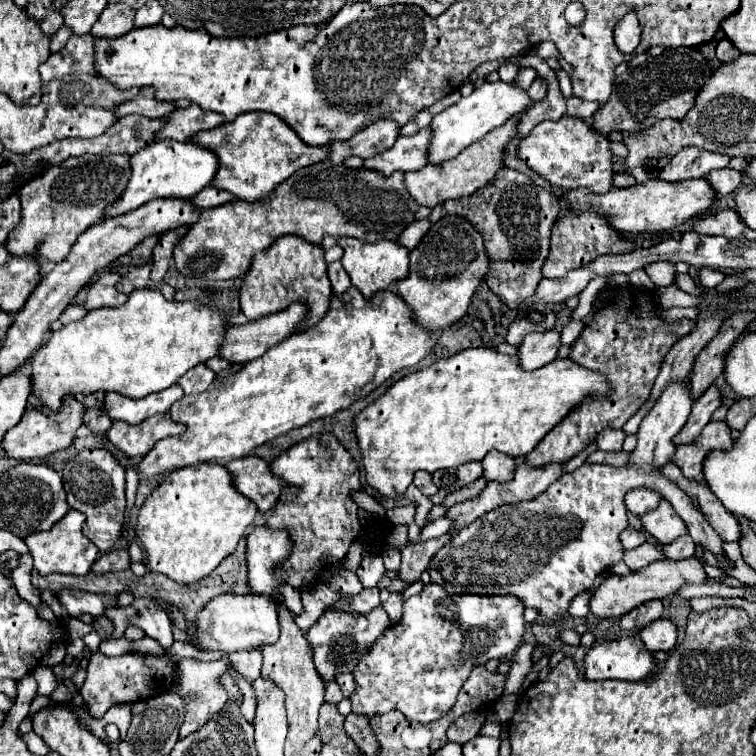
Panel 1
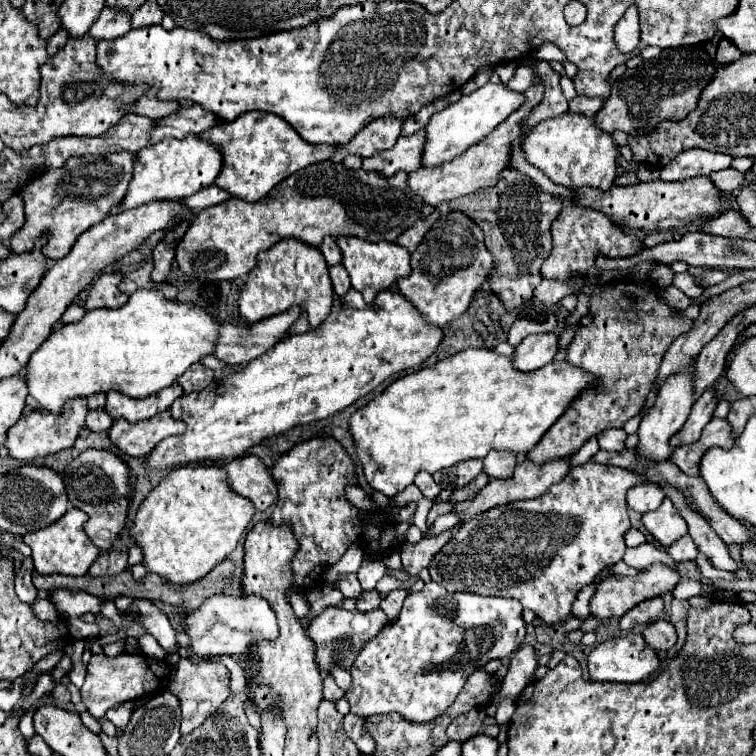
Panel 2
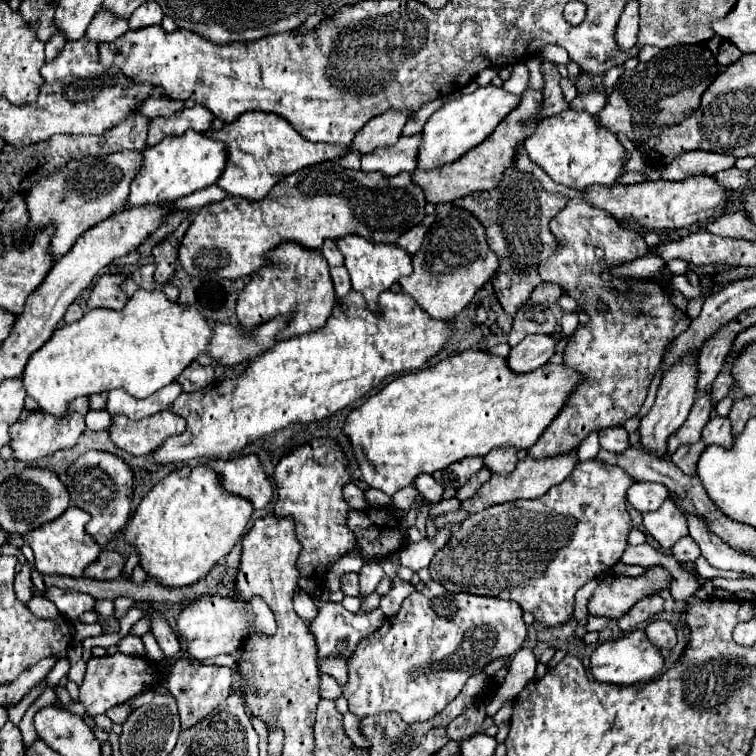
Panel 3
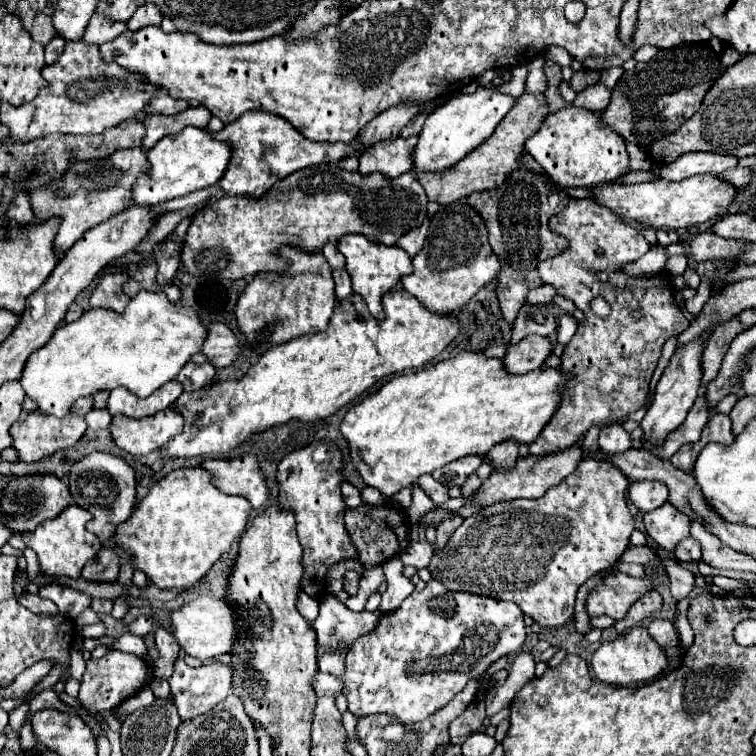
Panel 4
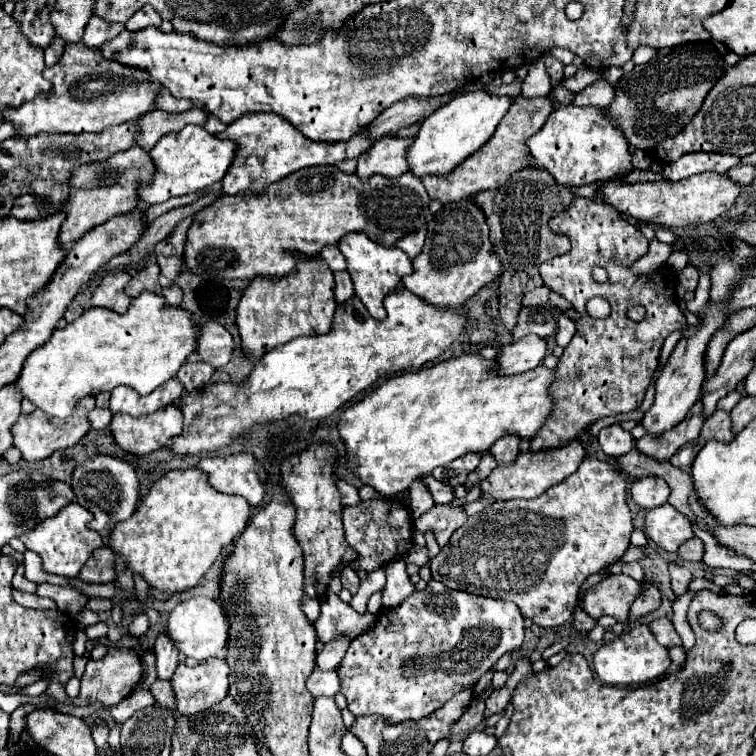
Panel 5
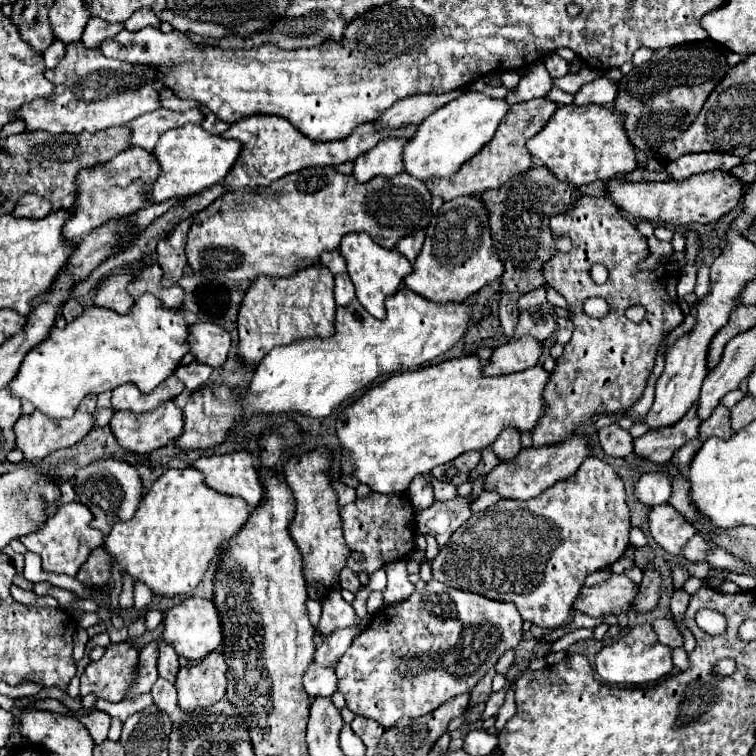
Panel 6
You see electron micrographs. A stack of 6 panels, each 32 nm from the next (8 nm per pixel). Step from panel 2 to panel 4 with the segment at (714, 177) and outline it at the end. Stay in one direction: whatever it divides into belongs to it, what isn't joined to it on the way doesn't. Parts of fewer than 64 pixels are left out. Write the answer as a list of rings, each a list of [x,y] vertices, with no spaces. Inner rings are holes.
[[[736,166],[736,168],[730,168],[730,170],[722,172],[720,178],[722,178],[724,182],[732,184],[734,188],[744,188],[744,186],[750,182],[750,170]]]

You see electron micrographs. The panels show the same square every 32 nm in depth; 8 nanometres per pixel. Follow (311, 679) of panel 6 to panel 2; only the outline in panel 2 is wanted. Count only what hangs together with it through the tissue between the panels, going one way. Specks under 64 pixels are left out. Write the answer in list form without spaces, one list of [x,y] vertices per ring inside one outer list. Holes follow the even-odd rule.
[[[324,676],[324,700],[338,702],[342,696],[344,696],[344,692],[342,692],[342,688],[336,686],[334,678],[332,676]]]

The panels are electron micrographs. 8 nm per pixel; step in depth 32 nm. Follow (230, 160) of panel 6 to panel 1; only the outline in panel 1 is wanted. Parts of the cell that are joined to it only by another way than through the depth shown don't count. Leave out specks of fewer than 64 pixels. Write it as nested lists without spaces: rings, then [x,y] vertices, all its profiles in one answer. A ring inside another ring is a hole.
[[[158,140],[150,144],[148,148],[142,148],[140,152],[130,156],[130,180],[124,188],[122,196],[114,200],[106,210],[104,218],[116,218],[130,210],[140,208],[148,200],[164,198],[164,196],[194,196],[202,188],[206,188],[212,182],[212,176],[216,174],[216,156],[196,144],[192,140],[186,142],[174,142],[174,140]]]

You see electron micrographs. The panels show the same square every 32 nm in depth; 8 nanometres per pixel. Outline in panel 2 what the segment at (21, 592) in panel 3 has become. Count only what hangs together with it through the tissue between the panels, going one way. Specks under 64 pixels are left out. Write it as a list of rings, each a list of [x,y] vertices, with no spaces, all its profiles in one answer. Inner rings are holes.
[[[24,556],[24,558],[22,558],[22,568],[14,572],[16,594],[18,594],[18,598],[20,598],[22,602],[28,602],[28,604],[36,602],[36,598],[38,598],[38,590],[34,588],[32,578],[30,578],[30,576],[32,576],[32,570],[34,570],[34,566],[32,566],[32,558]]]

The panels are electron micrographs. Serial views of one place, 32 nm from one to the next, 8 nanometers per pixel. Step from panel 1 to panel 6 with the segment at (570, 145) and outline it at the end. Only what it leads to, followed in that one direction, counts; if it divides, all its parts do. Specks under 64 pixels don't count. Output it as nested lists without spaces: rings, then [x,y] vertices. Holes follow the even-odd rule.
[[[560,106],[548,124],[528,140],[528,150],[540,160],[560,182],[572,186],[584,186],[594,180],[610,180],[624,176],[636,168],[634,148],[628,142],[620,116],[610,112],[612,108],[600,106]]]

